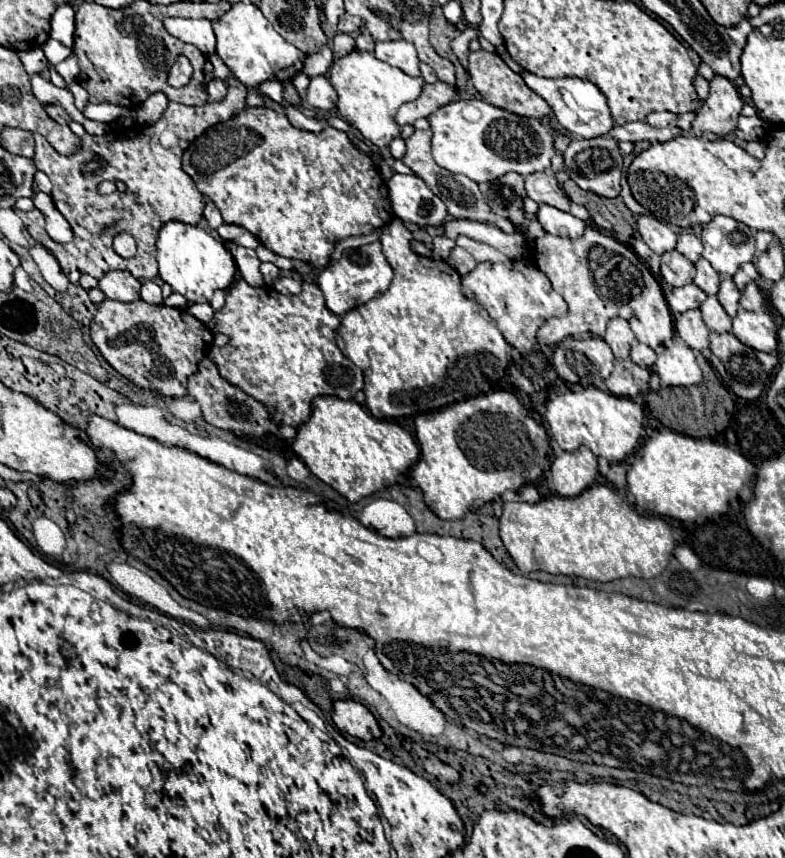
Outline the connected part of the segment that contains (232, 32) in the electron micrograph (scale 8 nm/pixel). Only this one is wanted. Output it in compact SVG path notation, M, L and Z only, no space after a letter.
M235 3L223 17L213 21L213 31L217 37L217 55L229 67L231 77L249 89L257 89L267 79L291 81L303 67L305 53L287 43L263 17L257 5Z

